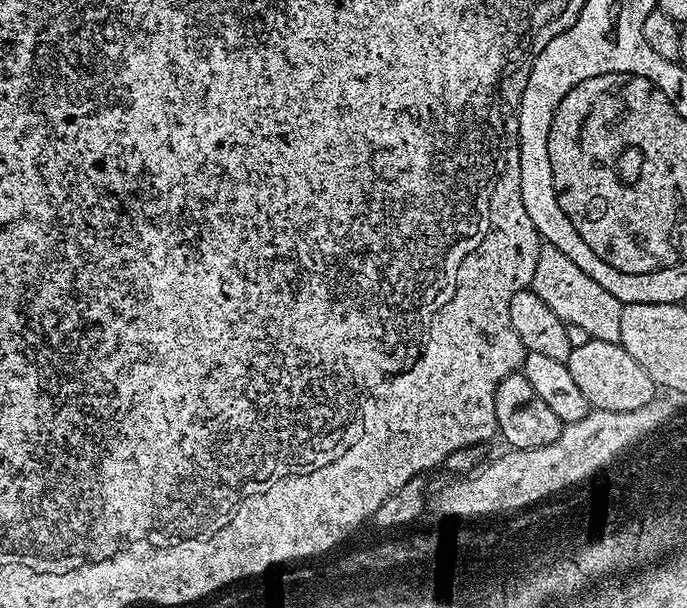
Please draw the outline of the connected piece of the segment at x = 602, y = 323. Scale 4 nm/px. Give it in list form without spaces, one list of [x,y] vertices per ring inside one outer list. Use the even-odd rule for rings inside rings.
[[[545,243],[538,254],[538,266],[534,266],[534,278],[530,289],[558,318],[562,318],[564,324],[570,326],[579,326],[586,330],[586,334],[593,340],[619,344],[620,335],[622,334],[622,310],[624,304],[610,290],[598,286],[586,270],[578,270],[562,250],[558,250],[554,245]]]

